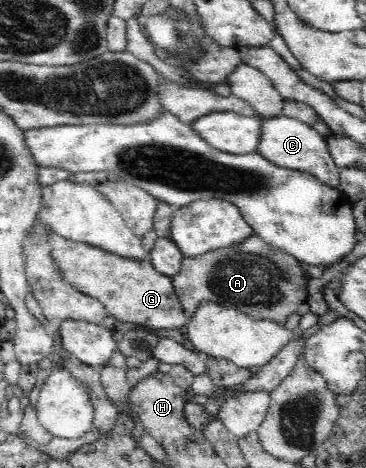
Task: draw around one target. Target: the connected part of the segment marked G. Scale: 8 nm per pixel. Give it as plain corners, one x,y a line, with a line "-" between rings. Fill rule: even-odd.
51,234
50,242
53,246
53,259
56,259
57,267
62,271
65,281
72,283
73,287
77,288
77,291
97,298
105,306
105,312
108,315
113,315
119,321
138,323
141,326
153,329
185,328
190,322
190,317
185,313
176,294
172,276
163,275
157,271
153,267
152,260
149,257
143,259
121,257
120,255
103,251
101,248
93,247
83,242
74,242
57,234

